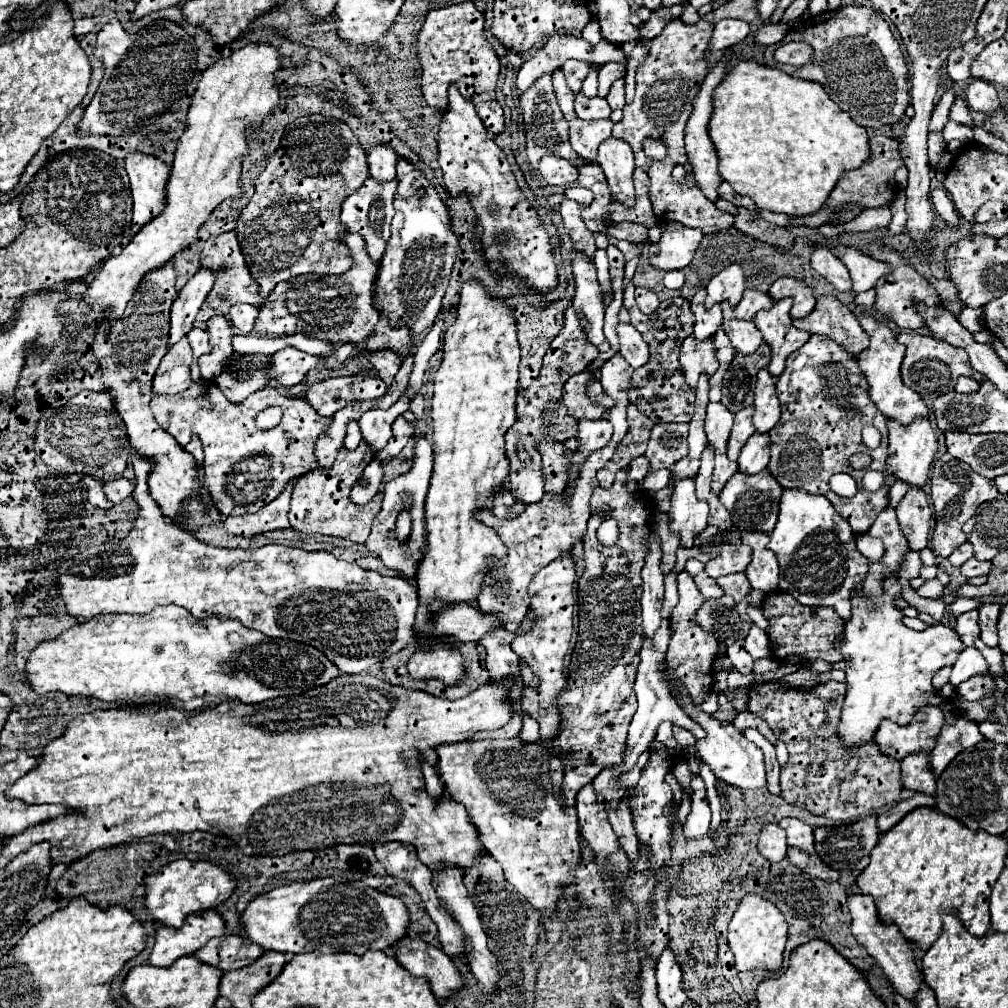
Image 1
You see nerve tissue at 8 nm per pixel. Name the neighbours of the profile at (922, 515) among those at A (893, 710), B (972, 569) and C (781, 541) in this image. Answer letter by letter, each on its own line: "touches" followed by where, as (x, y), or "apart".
A: touches (900, 529)
B: apart
C: apart

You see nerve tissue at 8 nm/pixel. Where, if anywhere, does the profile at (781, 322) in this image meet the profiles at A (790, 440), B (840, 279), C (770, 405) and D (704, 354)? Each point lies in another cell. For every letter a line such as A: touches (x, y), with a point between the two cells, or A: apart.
A: touches (791, 353)
B: apart
C: touches (771, 373)
D: apart

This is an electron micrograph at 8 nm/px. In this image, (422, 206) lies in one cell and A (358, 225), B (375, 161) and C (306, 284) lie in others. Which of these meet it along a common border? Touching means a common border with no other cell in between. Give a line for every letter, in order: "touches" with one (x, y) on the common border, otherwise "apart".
A: touches (391, 221)
B: touches (396, 167)
C: touches (375, 282)

